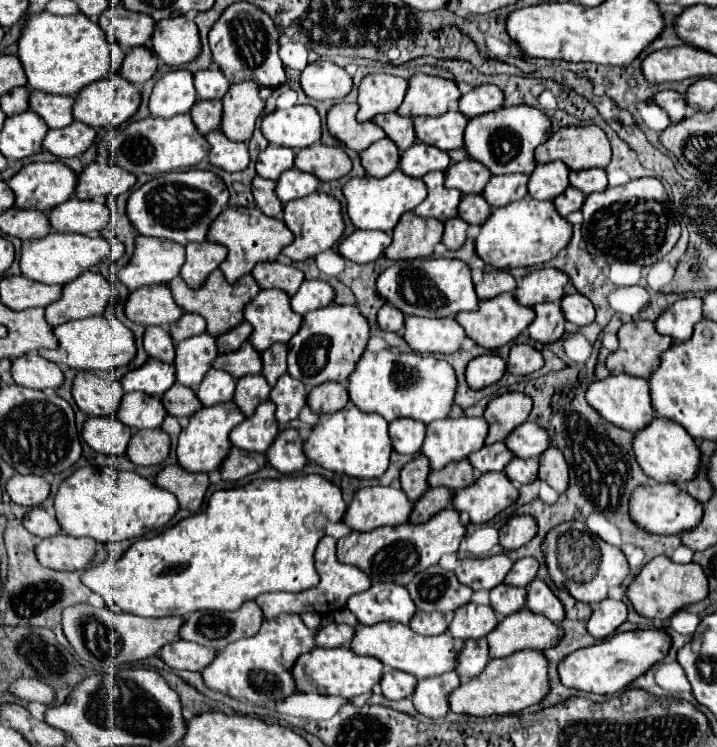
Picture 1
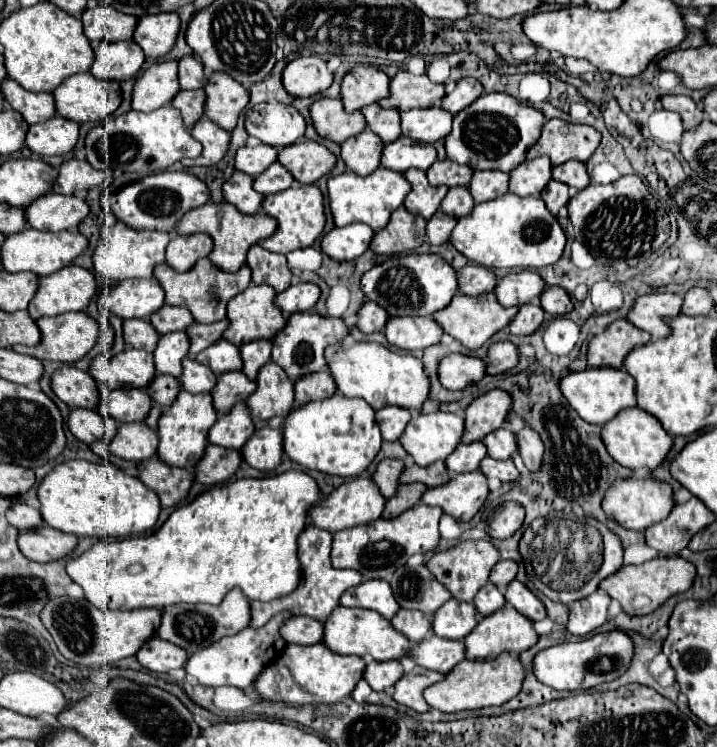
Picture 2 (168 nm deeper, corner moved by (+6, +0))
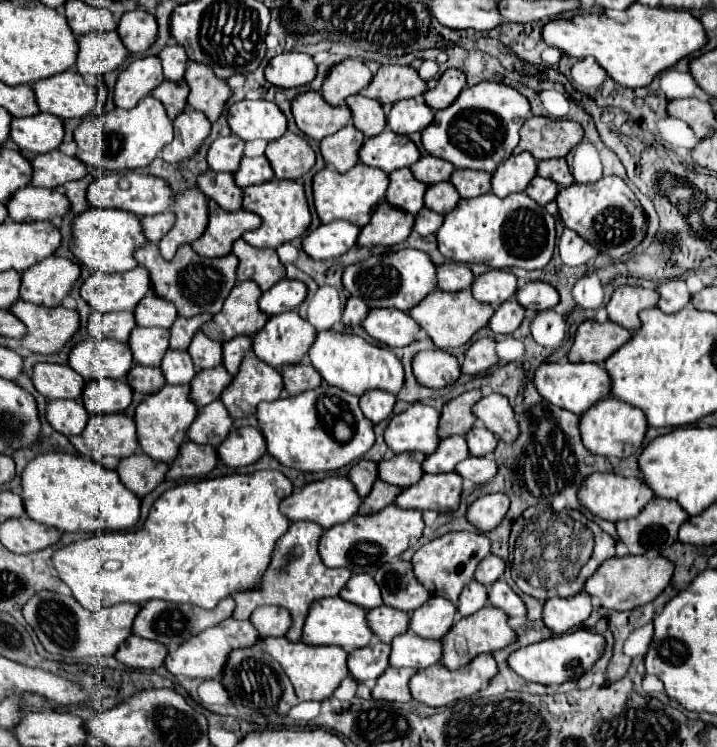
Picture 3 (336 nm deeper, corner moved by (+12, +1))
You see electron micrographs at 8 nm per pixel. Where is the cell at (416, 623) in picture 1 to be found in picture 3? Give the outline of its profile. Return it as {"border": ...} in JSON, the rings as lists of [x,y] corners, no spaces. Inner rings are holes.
{"border":[[[382,604],[366,612],[366,622],[382,642],[390,644],[394,636],[404,634],[408,630],[408,612],[400,612]]]}

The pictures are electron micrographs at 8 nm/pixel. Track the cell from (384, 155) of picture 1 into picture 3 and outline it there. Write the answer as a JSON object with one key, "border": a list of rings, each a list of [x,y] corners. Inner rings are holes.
{"border":[[[348,124],[336,134],[320,140],[320,154],[326,164],[336,168],[338,172],[346,172],[348,168],[358,164],[356,152],[360,150],[362,142],[364,142],[364,134],[358,132],[352,124]]]}

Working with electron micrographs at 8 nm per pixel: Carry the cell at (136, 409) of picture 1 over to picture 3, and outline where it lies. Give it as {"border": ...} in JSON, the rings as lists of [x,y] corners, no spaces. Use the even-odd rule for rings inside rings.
{"border":[[[88,380],[84,382],[82,402],[90,414],[124,412],[132,402],[132,388],[120,380]]]}

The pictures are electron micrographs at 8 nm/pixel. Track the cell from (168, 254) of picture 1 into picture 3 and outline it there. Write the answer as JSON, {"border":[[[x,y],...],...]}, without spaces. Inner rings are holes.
{"border":[[[88,208],[72,220],[72,236],[74,236],[74,256],[88,266],[90,272],[126,272],[136,268],[134,248],[144,244],[146,238],[140,228],[140,220],[136,214],[118,210],[118,208]]]}

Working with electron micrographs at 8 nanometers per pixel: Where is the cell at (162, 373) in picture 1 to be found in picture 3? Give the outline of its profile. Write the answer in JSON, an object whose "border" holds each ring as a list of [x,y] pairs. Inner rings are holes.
{"border":[[[88,338],[78,342],[68,354],[68,366],[84,380],[124,378],[132,364],[134,360],[128,344],[116,340]]]}

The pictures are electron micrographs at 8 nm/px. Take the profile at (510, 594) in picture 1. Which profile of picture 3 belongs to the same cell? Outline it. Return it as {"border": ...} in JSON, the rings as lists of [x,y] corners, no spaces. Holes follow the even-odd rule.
{"border":[[[472,580],[470,584],[464,586],[460,598],[458,598],[458,614],[460,616],[470,616],[474,612],[478,612],[482,606],[486,606],[486,598],[488,598],[488,592],[486,592],[486,586],[478,584],[476,580]]]}

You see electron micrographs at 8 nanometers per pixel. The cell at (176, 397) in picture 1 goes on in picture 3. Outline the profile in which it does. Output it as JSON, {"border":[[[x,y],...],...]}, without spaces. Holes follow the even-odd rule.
{"border":[[[132,366],[128,376],[126,376],[126,382],[132,386],[132,390],[138,390],[142,394],[152,394],[152,392],[158,392],[164,384],[164,376],[160,372],[160,368],[154,368],[154,366]]]}

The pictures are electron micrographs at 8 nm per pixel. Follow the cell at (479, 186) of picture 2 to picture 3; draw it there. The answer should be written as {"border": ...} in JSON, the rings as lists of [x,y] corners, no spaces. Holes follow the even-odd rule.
{"border":[[[454,170],[450,182],[462,198],[474,198],[490,192],[490,174],[478,170]]]}

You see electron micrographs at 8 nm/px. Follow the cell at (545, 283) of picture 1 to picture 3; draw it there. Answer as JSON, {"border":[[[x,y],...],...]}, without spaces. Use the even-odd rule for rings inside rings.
{"border":[[[488,270],[486,274],[474,278],[470,290],[476,300],[498,306],[512,298],[512,294],[516,292],[516,276],[504,270]]]}

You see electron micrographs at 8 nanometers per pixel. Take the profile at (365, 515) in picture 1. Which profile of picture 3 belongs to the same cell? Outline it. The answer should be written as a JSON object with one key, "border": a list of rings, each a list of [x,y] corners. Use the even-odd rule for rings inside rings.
{"border":[[[328,476],[324,480],[310,482],[302,490],[286,496],[280,502],[280,512],[292,522],[294,520],[310,520],[310,522],[320,524],[324,530],[328,530],[328,528],[342,524],[342,522],[348,522],[352,516],[356,516],[360,502],[362,502],[362,498],[356,496],[356,488],[352,486],[352,482],[348,478]]]}

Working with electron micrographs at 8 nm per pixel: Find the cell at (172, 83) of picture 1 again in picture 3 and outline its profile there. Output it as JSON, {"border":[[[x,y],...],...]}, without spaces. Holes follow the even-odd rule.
{"border":[[[156,56],[138,58],[118,74],[114,86],[114,104],[118,108],[134,108],[134,104],[148,96],[162,80],[162,66]]]}

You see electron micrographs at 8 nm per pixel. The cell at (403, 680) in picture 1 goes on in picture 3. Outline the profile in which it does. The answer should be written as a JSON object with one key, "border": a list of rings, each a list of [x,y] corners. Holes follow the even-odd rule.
{"border":[[[374,638],[368,646],[358,648],[348,654],[350,674],[358,682],[374,684],[376,678],[380,676],[380,672],[384,672],[384,668],[388,668],[388,652],[390,652],[390,646]]]}

